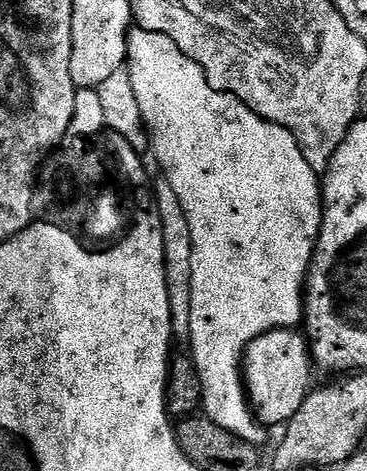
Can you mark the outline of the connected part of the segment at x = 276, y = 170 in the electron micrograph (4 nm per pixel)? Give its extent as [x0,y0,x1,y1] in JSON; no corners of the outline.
[126,29,323,445]

